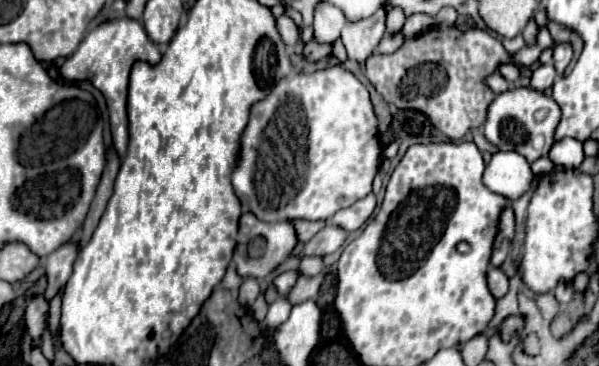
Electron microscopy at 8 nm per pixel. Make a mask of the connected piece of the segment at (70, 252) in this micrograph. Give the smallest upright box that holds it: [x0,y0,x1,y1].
[44,244,78,300]

